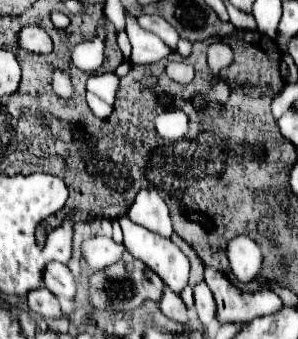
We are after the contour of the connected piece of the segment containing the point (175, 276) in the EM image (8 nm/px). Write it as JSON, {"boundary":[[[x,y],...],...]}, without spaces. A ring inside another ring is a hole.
{"boundary":[[[127,214],[119,218],[119,224],[127,250],[153,268],[153,272],[157,272],[161,280],[179,294],[189,282],[189,258],[169,238],[161,238],[159,234],[131,222]]]}

